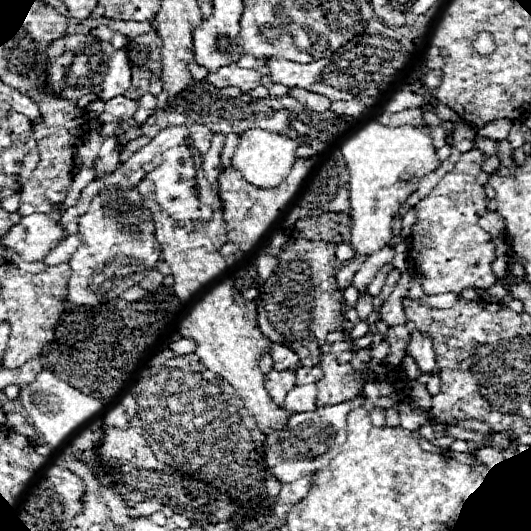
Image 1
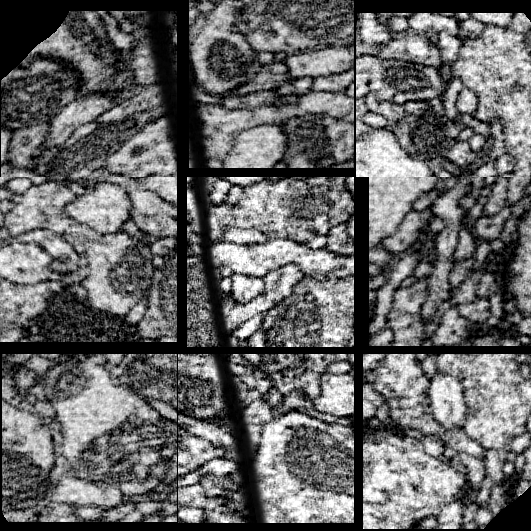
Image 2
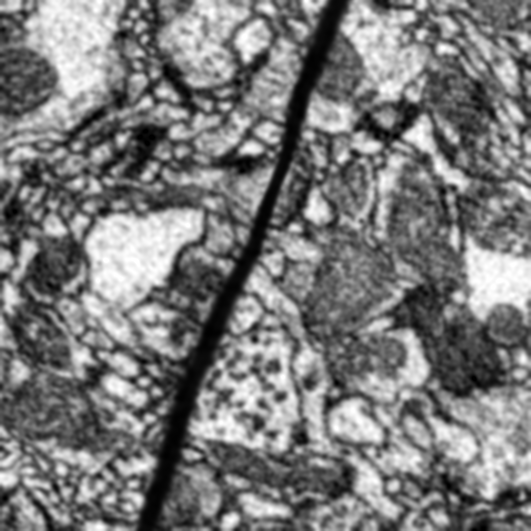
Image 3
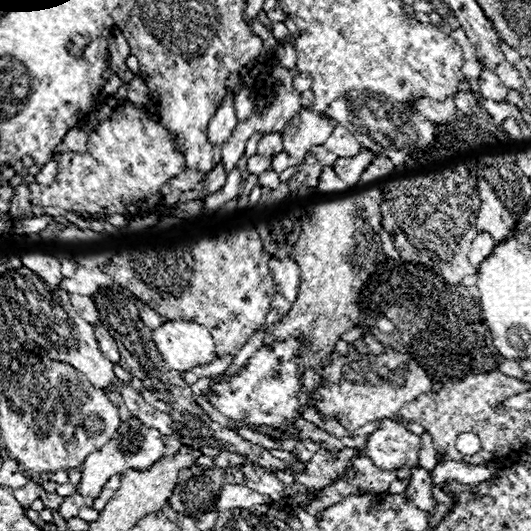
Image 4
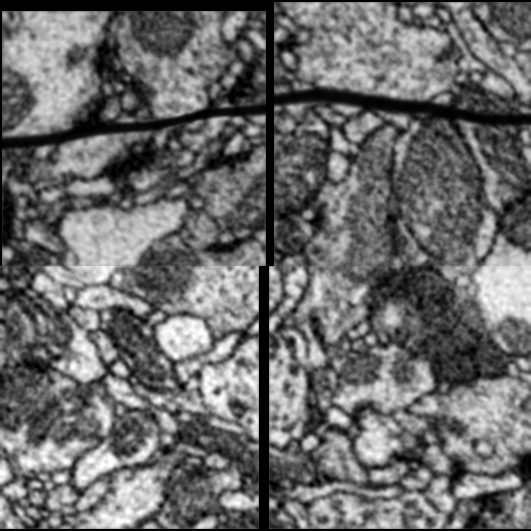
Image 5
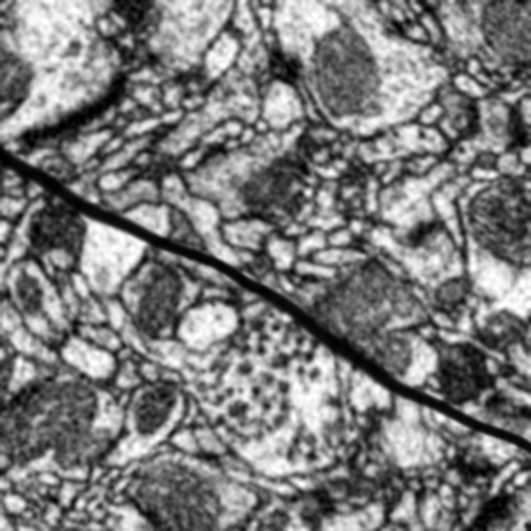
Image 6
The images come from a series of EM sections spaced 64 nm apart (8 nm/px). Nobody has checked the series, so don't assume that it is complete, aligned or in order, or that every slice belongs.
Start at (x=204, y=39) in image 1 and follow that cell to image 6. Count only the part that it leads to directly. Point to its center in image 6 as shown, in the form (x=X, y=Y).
(x=155, y=412)

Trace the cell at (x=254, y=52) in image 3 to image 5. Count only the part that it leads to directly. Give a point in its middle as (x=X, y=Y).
(x=235, y=22)

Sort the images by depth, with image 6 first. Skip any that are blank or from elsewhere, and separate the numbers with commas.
6, 2, 3, 5, 4, 1

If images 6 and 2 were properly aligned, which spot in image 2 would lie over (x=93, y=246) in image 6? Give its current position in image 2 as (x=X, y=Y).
(x=390, y=153)

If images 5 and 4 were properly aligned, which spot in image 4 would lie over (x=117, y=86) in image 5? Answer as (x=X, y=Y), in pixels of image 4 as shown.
(x=126, y=80)

